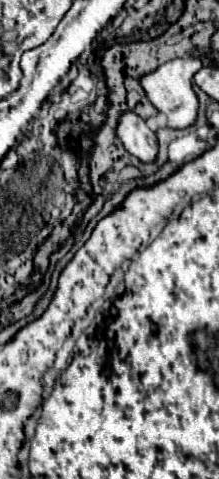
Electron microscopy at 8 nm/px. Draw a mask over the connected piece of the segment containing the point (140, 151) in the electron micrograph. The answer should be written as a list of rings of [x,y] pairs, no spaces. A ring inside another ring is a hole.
[[[127,110],[127,114],[123,114],[123,118],[119,118],[119,126],[115,128],[115,134],[119,134],[119,140],[123,142],[123,146],[129,154],[137,156],[143,162],[155,160],[155,156],[157,156],[155,132],[135,112]]]

